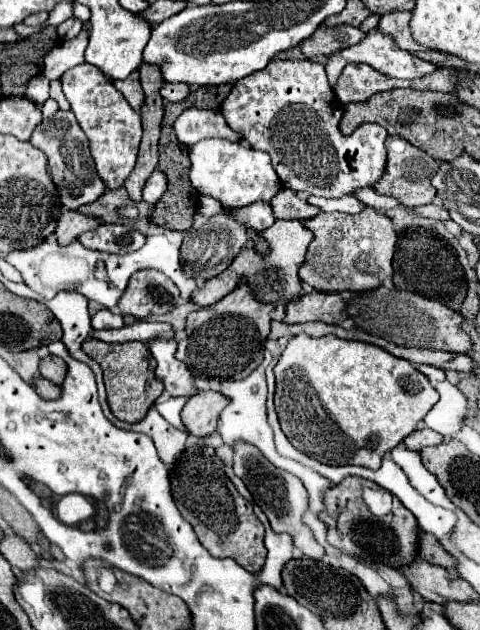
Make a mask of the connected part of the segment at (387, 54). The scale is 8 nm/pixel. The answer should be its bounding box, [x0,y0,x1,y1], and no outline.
[326,27,436,85]

